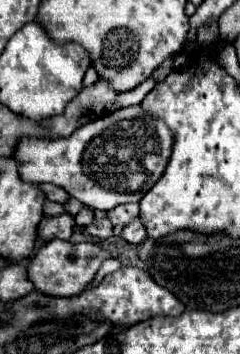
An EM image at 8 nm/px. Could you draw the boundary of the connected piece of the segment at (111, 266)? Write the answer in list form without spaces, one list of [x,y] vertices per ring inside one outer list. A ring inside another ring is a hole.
[[[110,258],[106,260],[100,269],[98,270],[94,280],[92,281],[90,287],[98,286],[104,277],[108,274],[111,274],[121,268],[121,263],[117,258]]]

